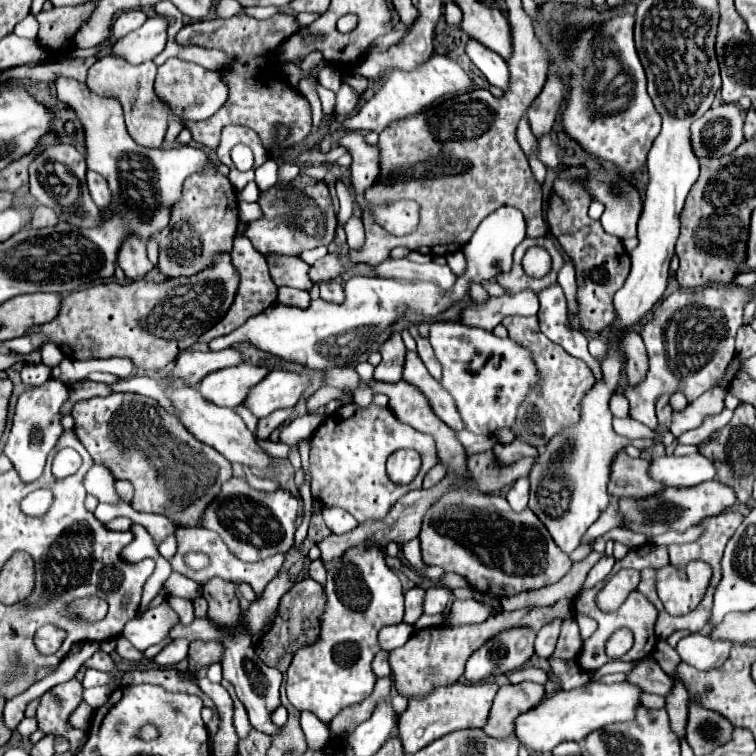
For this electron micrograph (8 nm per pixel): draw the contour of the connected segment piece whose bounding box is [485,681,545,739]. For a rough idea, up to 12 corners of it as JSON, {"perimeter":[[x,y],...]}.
{"perimeter":[[503,685],[485,733],[505,737],[517,715],[543,699],[543,685]]}

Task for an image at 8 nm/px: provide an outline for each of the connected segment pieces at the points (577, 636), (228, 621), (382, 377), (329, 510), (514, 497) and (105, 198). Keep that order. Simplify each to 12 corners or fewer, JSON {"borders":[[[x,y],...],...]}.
{"borders":[[[577,621],[561,625],[553,657],[575,659],[583,647]],[[211,579],[203,589],[207,617],[233,631],[241,609],[235,585]],[[391,335],[379,349],[383,361],[374,369],[379,383],[401,381],[405,345]],[[325,507],[323,519],[337,535],[357,527],[355,517],[341,507]],[[521,477],[507,493],[513,511],[529,501],[529,479]],[[87,171],[91,199],[105,207],[109,203],[107,181]]]}

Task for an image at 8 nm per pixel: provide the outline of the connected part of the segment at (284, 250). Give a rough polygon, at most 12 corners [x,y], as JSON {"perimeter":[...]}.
{"perimeter":[[295,177],[259,195],[245,237],[297,257],[335,239],[325,181]]}

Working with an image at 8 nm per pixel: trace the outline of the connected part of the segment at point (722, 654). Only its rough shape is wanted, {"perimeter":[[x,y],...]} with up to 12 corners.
{"perimeter":[[691,633],[677,653],[697,669],[721,667],[733,643]]}

